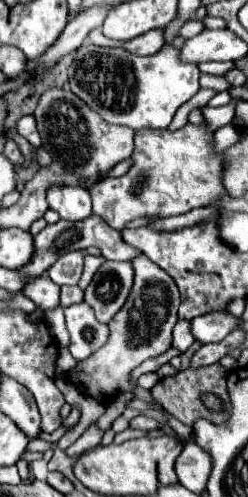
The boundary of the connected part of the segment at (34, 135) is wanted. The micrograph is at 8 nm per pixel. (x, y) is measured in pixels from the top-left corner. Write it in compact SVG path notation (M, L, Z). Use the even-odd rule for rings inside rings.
M22 116L22 118L18 120L16 128L18 128L18 134L24 136L28 142L32 142L34 146L40 146L40 136L38 136L38 132L36 132L36 122L34 122L32 116Z

